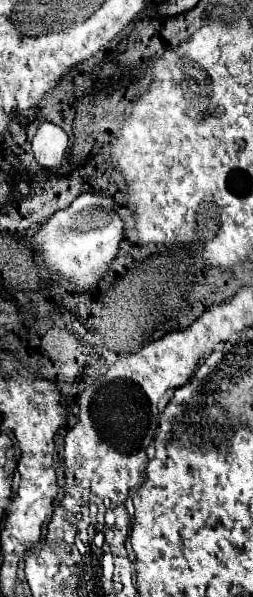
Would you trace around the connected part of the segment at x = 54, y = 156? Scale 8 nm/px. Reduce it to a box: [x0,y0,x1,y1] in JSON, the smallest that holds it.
[32,121,68,169]

